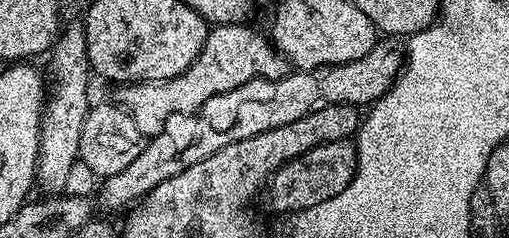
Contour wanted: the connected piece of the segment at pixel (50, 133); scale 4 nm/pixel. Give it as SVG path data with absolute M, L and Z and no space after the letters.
M69 23L60 31L49 52L51 56L51 70L55 82L49 86L49 95L41 114L40 148L37 157L38 189L48 197L58 197L65 191L67 177L71 168L79 160L79 138L82 136L83 120L89 114L88 78L91 78L89 57L86 54L86 34L84 25Z

